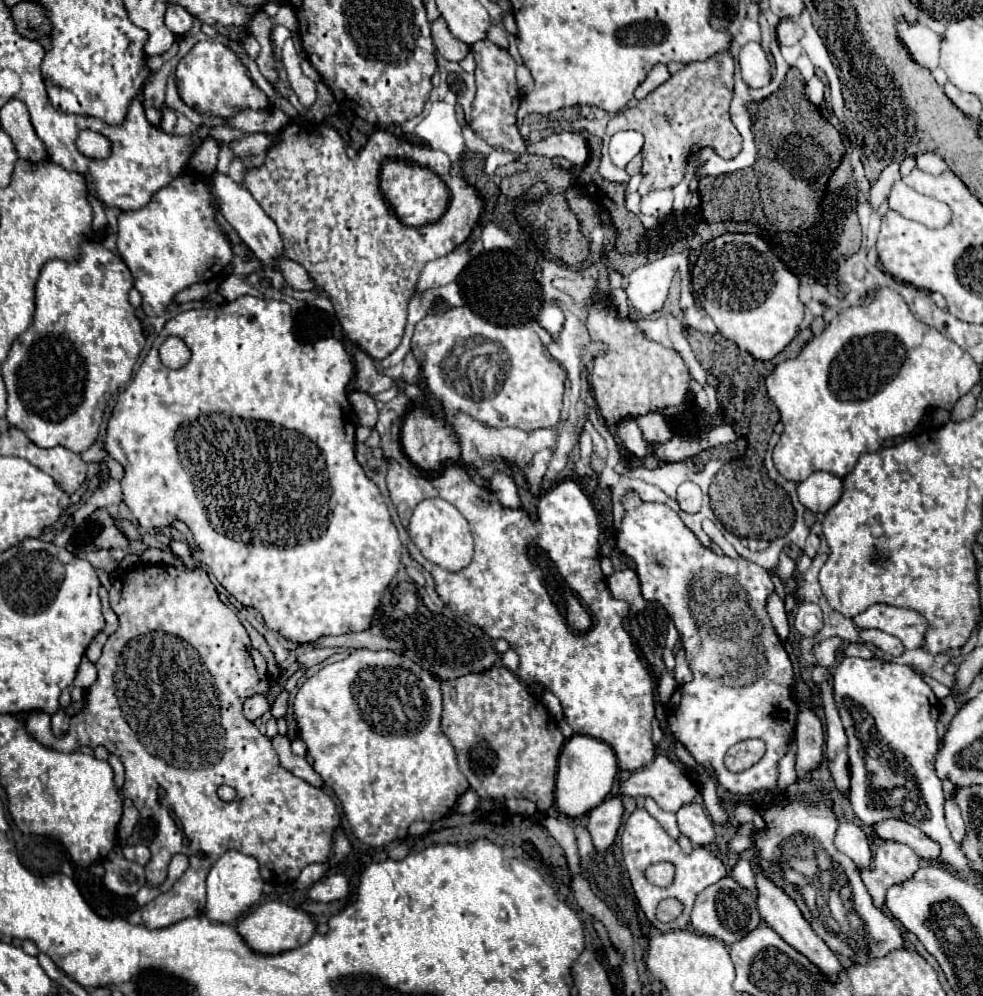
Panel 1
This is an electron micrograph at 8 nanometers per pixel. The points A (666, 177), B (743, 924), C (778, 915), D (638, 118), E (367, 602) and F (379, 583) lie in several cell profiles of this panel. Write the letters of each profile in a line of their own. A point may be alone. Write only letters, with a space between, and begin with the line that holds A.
A D
B
C
E F

